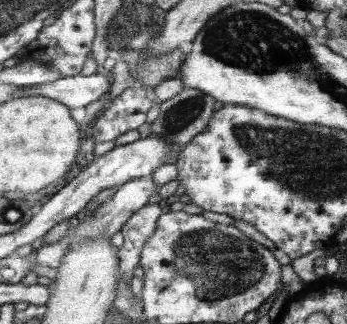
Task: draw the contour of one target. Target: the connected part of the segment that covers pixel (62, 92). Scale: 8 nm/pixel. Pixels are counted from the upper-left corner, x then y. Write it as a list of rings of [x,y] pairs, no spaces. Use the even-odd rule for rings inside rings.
[[[80,73],[70,77],[62,77],[52,83],[20,87],[16,96],[40,95],[63,102],[70,109],[80,109],[80,107],[86,107],[92,101],[100,99],[106,91],[108,91],[106,73],[96,73],[88,77]]]

